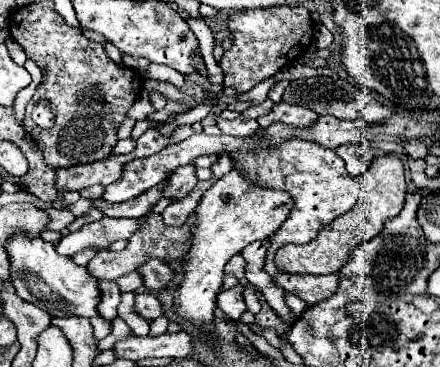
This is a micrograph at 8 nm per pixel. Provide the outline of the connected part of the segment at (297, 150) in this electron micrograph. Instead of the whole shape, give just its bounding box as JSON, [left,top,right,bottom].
[231,139,361,275]

